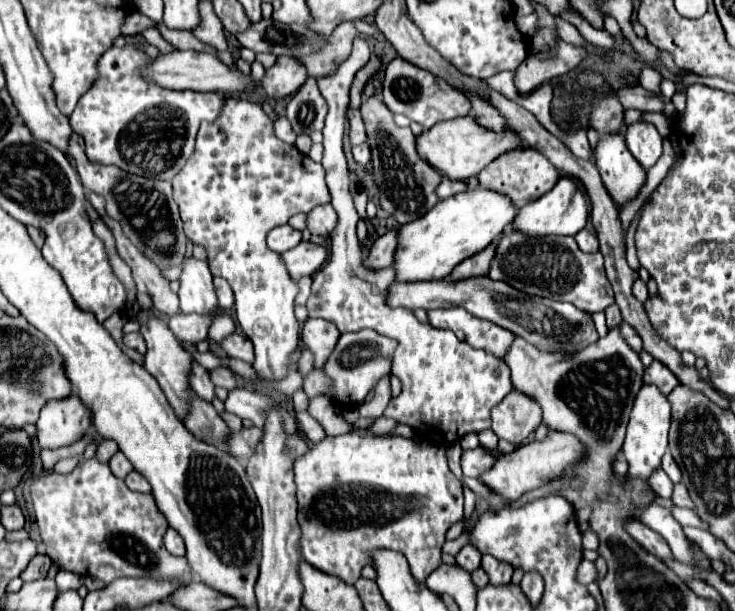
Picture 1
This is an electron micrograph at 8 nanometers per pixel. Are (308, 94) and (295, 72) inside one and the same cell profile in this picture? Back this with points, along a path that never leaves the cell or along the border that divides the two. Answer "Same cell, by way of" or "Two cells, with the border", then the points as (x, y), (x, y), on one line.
Two cells, with the border (289, 98), (292, 96), (292, 94), (295, 94), (305, 84), (305, 81), (307, 81), (308, 78), (310, 78)

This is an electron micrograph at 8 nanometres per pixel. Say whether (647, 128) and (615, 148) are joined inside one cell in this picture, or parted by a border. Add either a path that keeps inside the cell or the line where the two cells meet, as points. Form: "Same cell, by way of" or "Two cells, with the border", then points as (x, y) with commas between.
Two cells, with the border (624, 131), (626, 148), (635, 157), (638, 164), (646, 170)

